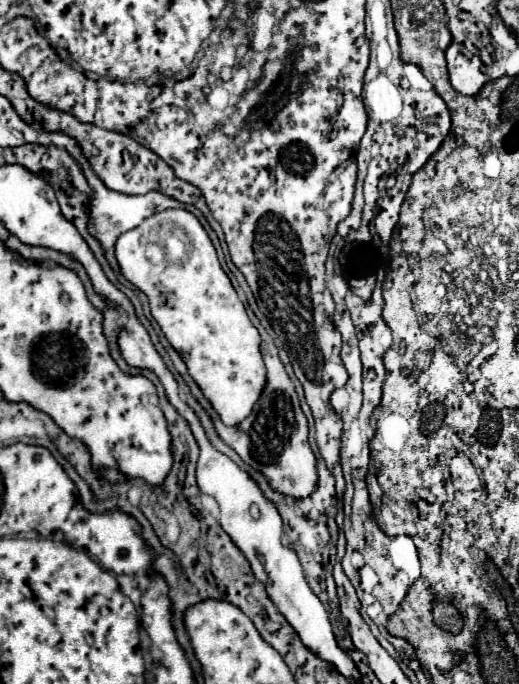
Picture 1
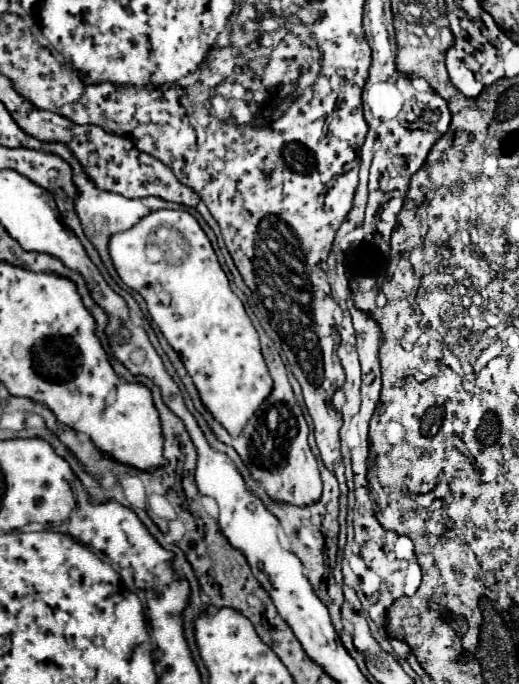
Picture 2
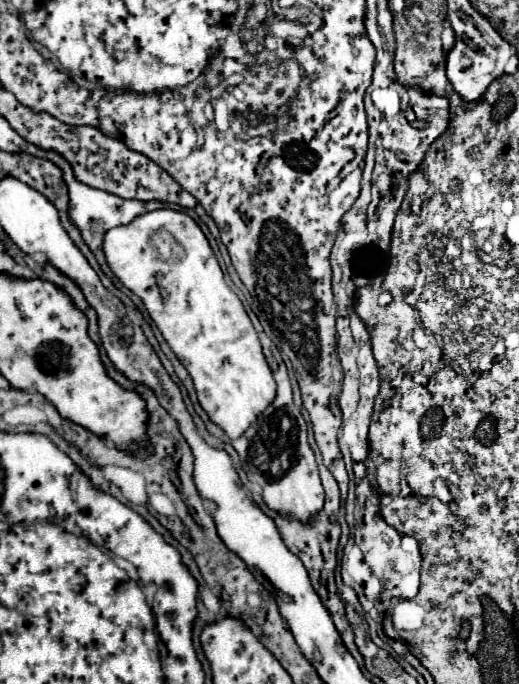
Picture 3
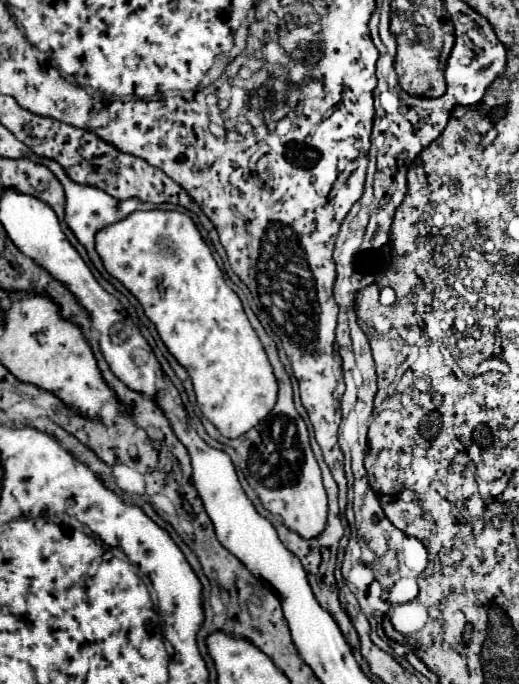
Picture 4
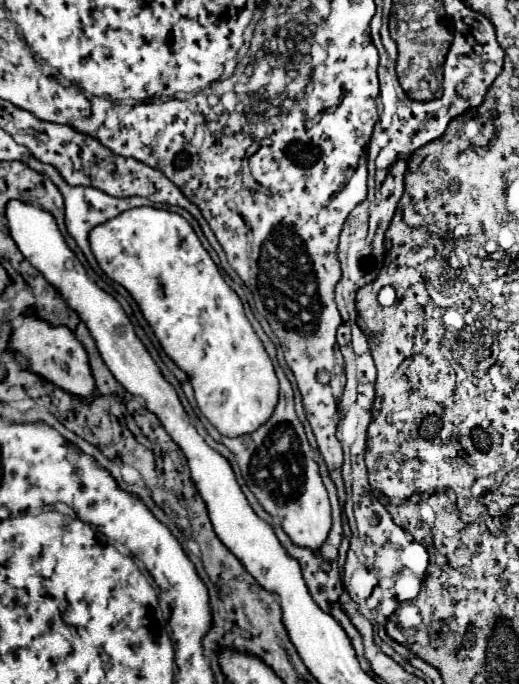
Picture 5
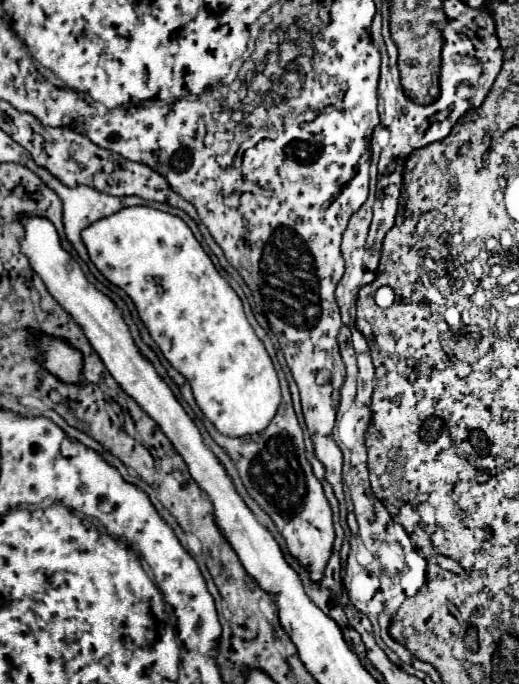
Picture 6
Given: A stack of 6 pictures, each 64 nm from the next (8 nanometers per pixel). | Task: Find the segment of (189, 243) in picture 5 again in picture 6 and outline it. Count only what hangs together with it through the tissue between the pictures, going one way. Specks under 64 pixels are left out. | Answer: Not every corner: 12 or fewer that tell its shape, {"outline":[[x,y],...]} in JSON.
{"outline":[[132,206],[84,232],[224,436],[280,384],[188,224]]}

